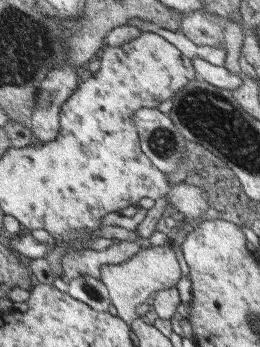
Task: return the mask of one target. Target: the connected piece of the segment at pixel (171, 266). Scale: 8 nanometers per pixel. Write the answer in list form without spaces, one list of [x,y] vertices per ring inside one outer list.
[[[157,245],[140,249],[127,261],[115,265],[102,265],[99,279],[106,285],[110,302],[117,311],[117,317],[130,323],[132,319],[139,318],[135,307],[141,303],[149,302],[157,291],[175,288],[175,283],[181,277],[177,259],[170,246]]]

